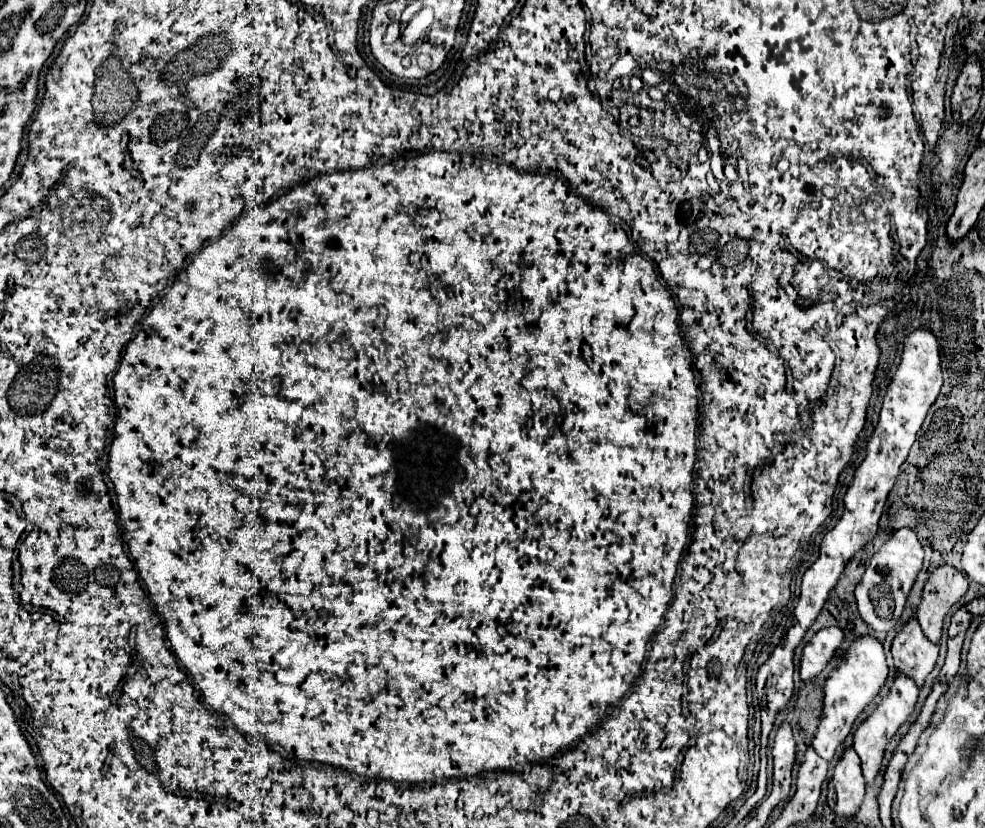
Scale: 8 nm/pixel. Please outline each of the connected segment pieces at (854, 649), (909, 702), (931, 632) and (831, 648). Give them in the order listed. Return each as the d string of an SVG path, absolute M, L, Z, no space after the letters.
M862 635L846 651L844 661L846 663L838 663L838 669L832 671L826 679L826 685L824 685L824 715L818 723L818 731L816 731L816 737L814 737L814 743L812 743L816 753L826 761L834 759L836 749L842 747L846 737L852 733L852 727L854 727L858 715L878 697L878 693L884 687L886 677L888 677L888 665L886 665L886 655L884 655L882 643L872 635Z
M898 671L896 673L896 681L894 681L894 685L890 689L890 695L876 707L876 711L854 733L854 751L862 759L862 773L864 773L864 779L866 779L868 785L872 785L876 775L880 773L886 745L892 741L892 737L898 733L898 729L908 721L908 717L914 711L916 701L918 701L918 687L916 687L916 683L910 677L906 677L906 675L902 675Z
M942 565L928 577L922 593L924 599L918 607L916 619L924 635L932 643L940 641L946 613L960 601L960 597L966 591L968 591L968 581L956 567Z
M826 627L818 631L804 647L800 661L800 677L804 681L810 681L816 675L820 675L842 643L844 643L844 631L840 627Z

